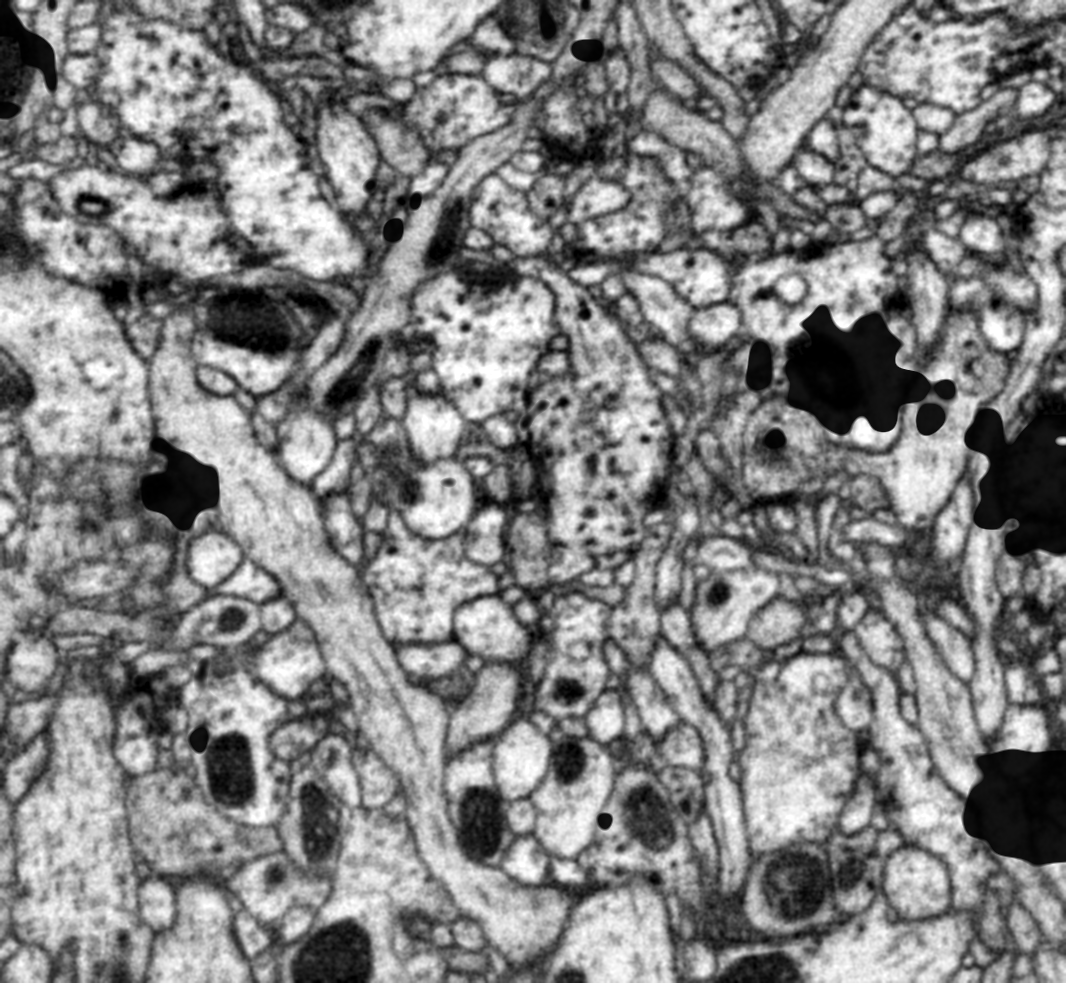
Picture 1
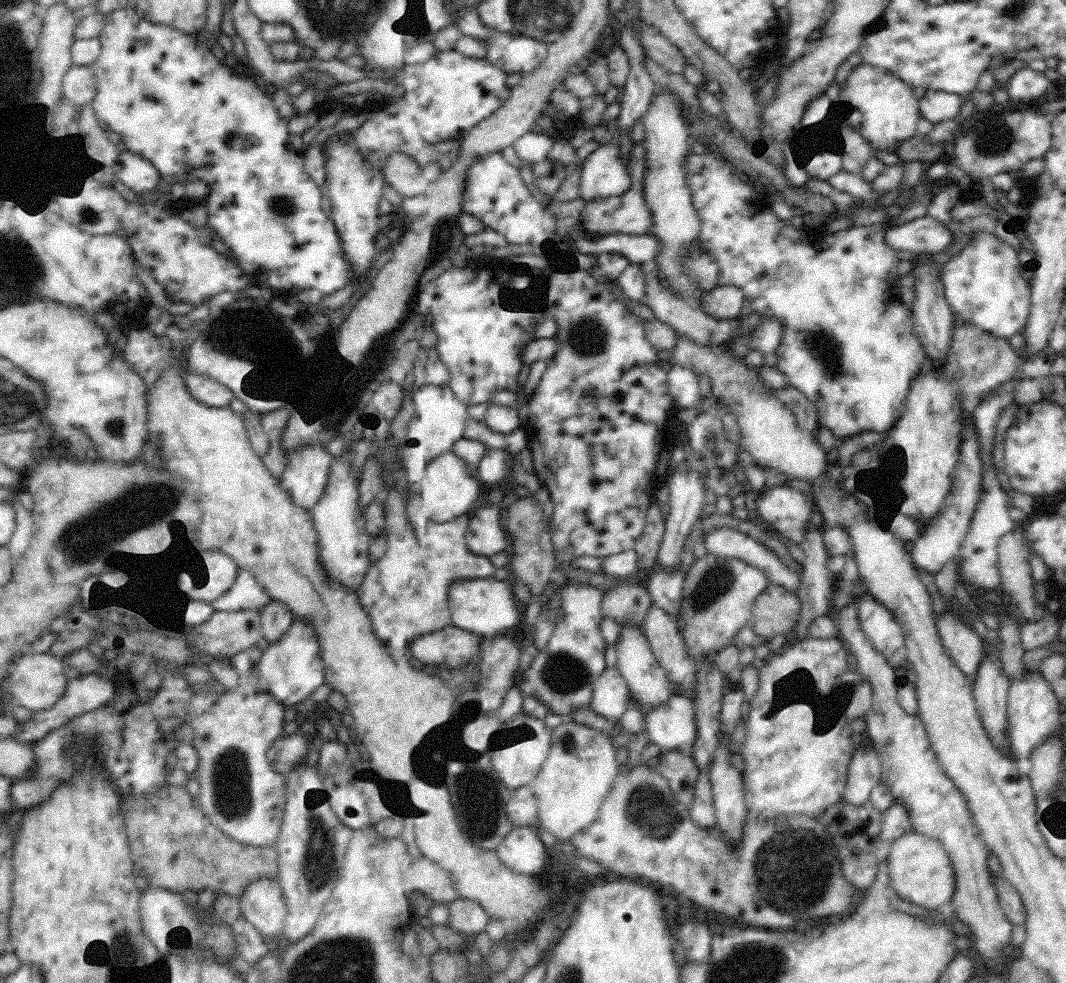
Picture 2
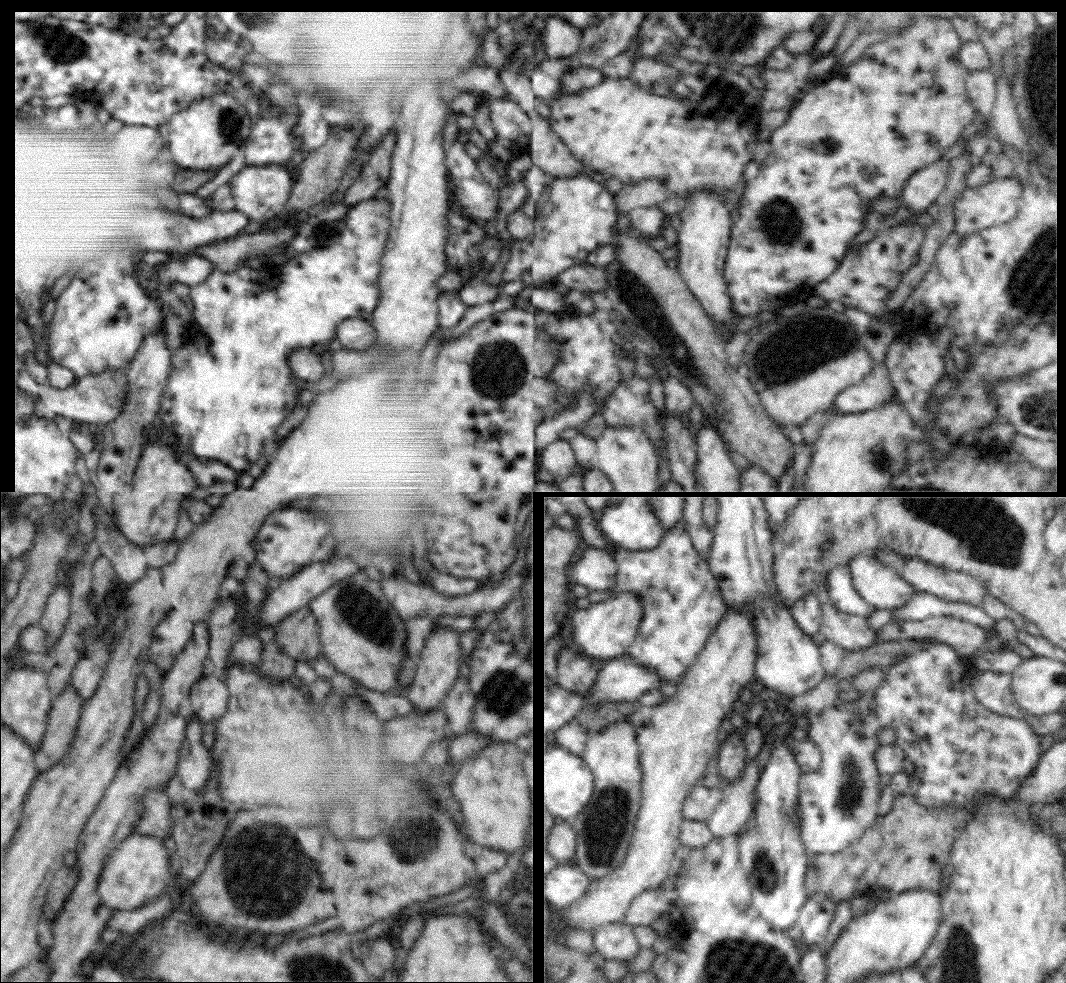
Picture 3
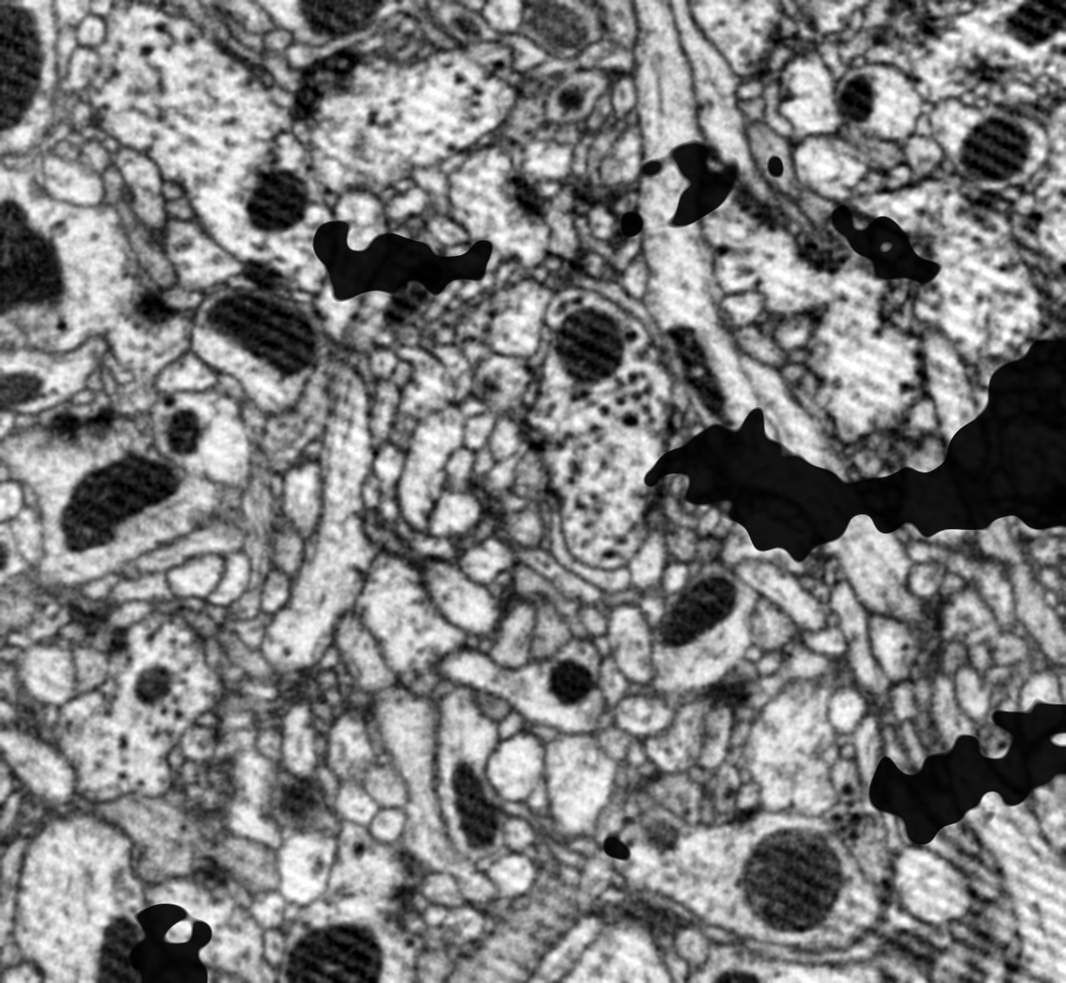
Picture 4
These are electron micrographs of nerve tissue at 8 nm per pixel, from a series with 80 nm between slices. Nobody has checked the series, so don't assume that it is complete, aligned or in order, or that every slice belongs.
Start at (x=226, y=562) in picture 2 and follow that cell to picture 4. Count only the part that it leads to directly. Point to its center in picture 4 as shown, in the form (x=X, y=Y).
(x=196, y=579)

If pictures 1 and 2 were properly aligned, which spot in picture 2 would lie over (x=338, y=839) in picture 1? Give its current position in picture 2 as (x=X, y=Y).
(x=338, y=853)

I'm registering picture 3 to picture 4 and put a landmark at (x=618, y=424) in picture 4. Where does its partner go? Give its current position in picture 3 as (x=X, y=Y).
(x=468, y=446)

